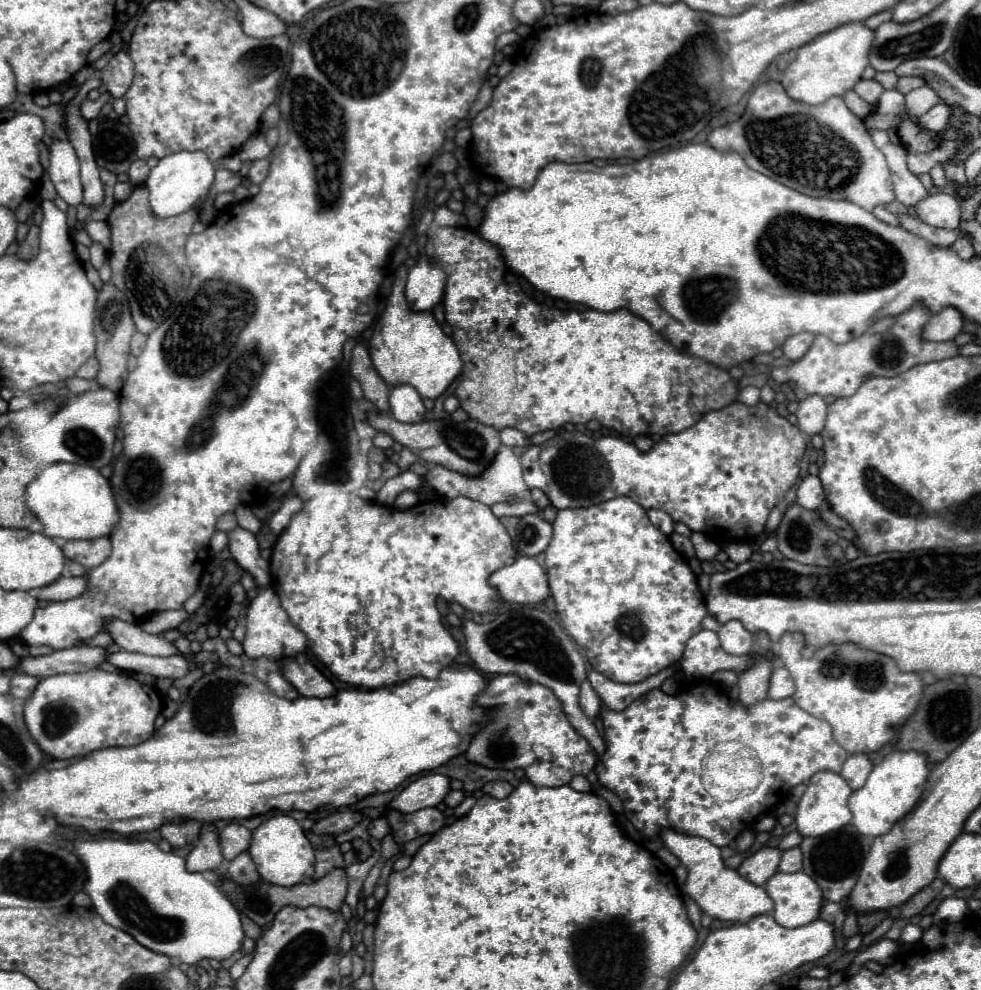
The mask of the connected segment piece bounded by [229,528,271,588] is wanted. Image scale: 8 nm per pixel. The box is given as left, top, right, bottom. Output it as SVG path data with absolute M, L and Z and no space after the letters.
M235 528L229 532L229 550L235 562L253 576L257 586L267 586L271 584L269 576L269 562L265 562L259 554L259 546L255 536L249 530Z

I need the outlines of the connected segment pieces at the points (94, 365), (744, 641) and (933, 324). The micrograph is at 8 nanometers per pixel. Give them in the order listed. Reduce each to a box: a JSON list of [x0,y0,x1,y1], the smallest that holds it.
[[77,358,99,380],[717,620,753,656],[921,308,963,342]]

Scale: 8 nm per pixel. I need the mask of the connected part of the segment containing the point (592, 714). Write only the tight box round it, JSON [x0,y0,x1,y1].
[581,680,601,720]

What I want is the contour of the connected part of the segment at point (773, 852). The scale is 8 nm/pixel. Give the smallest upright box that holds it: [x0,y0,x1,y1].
[737,846,781,884]

